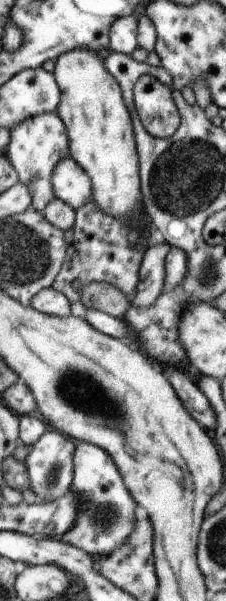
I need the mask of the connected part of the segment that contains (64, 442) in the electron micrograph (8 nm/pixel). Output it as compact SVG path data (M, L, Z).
M46 430L32 446L30 452L24 460L28 468L28 480L32 486L32 492L36 494L38 500L48 502L62 498L70 488L74 480L74 452L76 452L76 442L68 436L62 436L54 430Z

